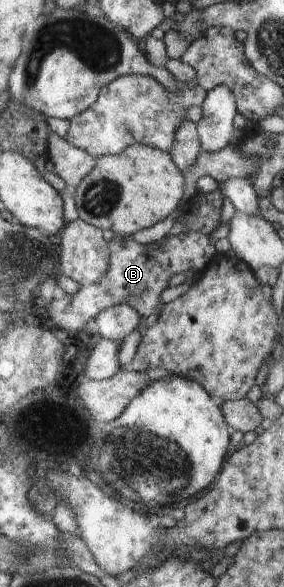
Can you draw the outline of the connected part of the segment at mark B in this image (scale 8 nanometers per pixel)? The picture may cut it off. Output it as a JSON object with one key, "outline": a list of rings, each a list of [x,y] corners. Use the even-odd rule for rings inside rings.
{"outline":[[[199,231],[181,232],[167,237],[163,247],[157,242],[139,244],[132,235],[116,235],[108,242],[108,247],[110,261],[107,273],[97,283],[80,285],[80,290],[75,294],[58,291],[53,299],[49,300],[49,324],[55,323],[59,329],[73,336],[82,331],[89,320],[95,319],[101,311],[115,305],[130,305],[141,317],[160,314],[164,306],[160,299],[161,293],[168,287],[169,279],[177,273],[185,273],[191,269],[204,270],[218,254],[209,236]]]}

